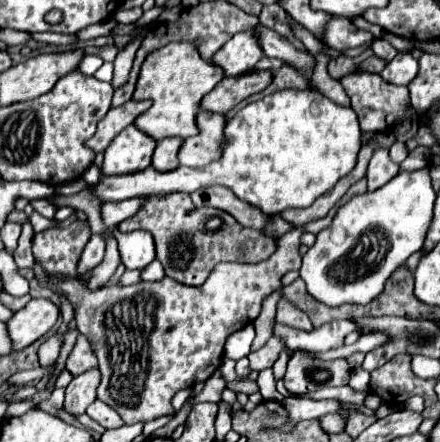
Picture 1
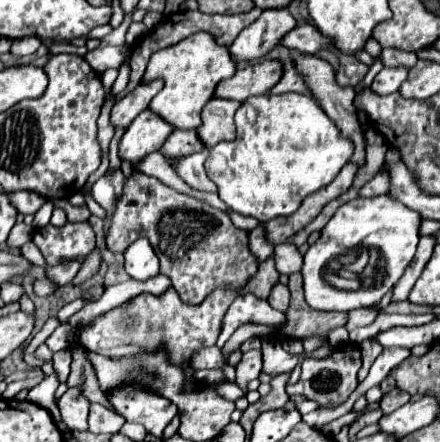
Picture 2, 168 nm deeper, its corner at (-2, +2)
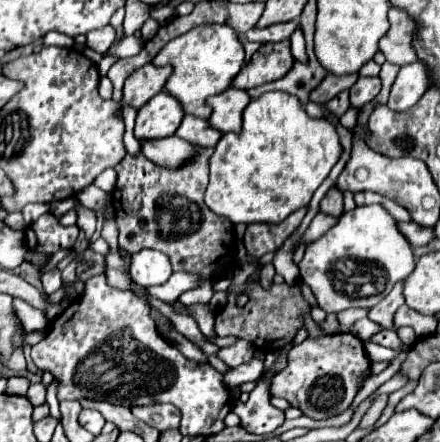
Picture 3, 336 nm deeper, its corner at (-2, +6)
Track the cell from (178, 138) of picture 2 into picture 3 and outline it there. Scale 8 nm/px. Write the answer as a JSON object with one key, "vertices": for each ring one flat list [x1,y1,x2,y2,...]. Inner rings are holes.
{"vertices":[[185,115,181,127,177,129,177,137,199,145,199,147,215,147,221,139,221,133,209,125,209,121,199,119,195,115]]}

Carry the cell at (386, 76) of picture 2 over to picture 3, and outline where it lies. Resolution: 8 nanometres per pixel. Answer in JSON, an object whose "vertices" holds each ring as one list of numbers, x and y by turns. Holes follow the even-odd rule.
{"vertices":[[359,77,357,83,349,89,351,91,351,107,361,109,365,103,377,97,381,89,381,79,379,77]]}

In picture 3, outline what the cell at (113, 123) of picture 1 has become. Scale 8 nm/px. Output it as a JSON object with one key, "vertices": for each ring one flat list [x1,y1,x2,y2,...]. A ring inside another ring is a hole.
{"vertices":[[147,63,147,65,139,67,125,81,123,101,133,105,135,109,143,107,143,103,147,103,151,97,155,97,165,87,165,81,169,79,171,73,173,73,171,65,155,67,153,63]]}

